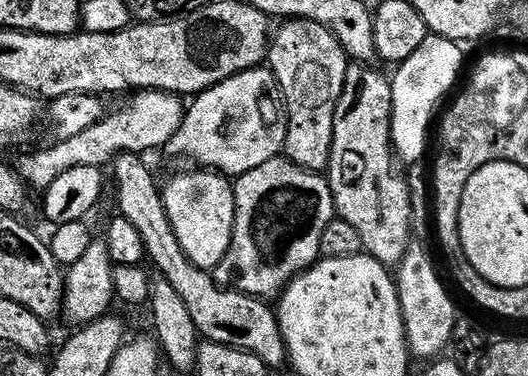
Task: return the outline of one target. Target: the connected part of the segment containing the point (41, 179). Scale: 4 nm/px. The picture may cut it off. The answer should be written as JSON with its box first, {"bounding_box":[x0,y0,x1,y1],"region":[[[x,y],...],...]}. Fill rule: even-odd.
{"bounding_box":[16,89,187,191],"region":[[[139,89],[125,98],[122,109],[107,112],[92,127],[65,139],[55,140],[55,145],[26,153],[16,161],[18,174],[33,190],[45,191],[52,183],[74,167],[94,167],[102,169],[109,166],[119,153],[149,154],[149,149],[165,150],[176,131],[180,131],[182,120],[186,118],[187,106],[177,93],[165,93],[160,89]]]}

